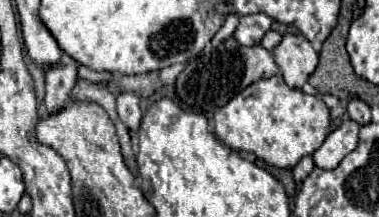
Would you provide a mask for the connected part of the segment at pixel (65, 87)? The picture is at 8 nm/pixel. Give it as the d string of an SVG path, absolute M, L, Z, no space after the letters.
M65 58L47 70L47 76L45 76L47 112L57 112L71 100L71 88L77 82L77 66L79 64L75 60Z

